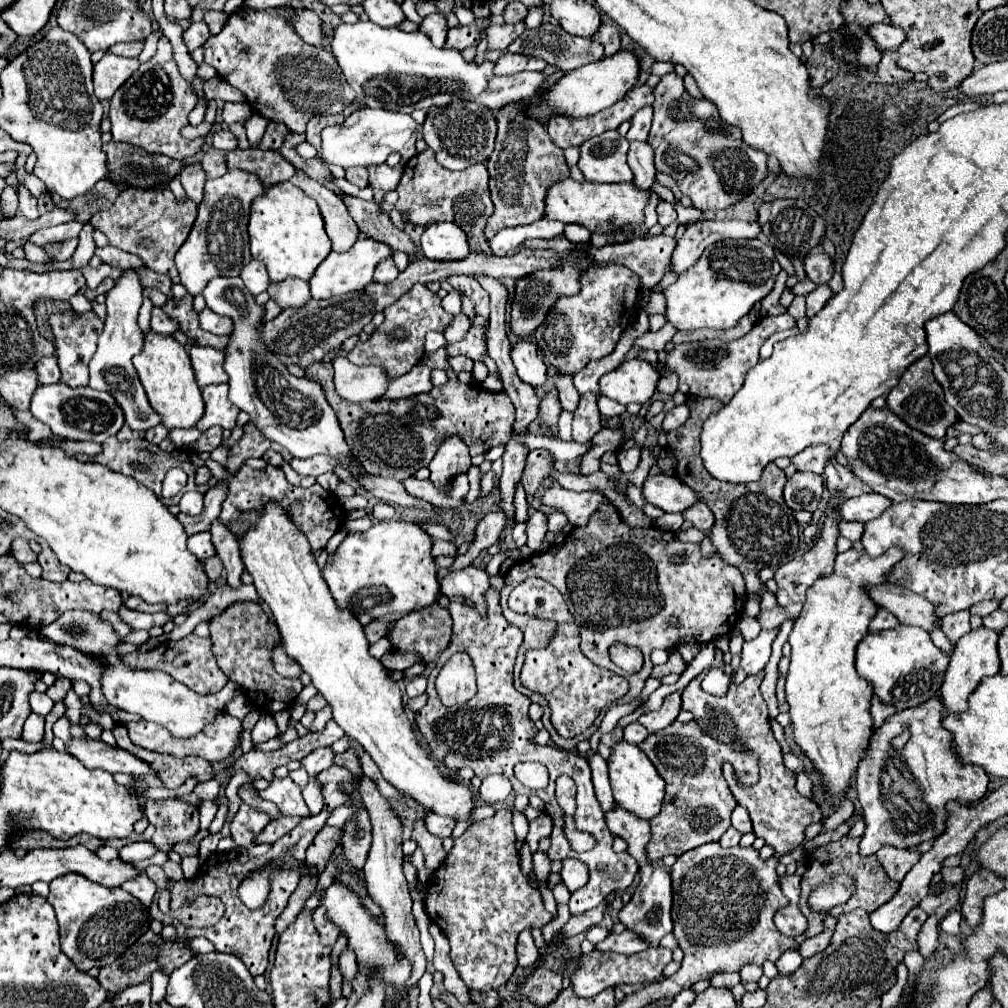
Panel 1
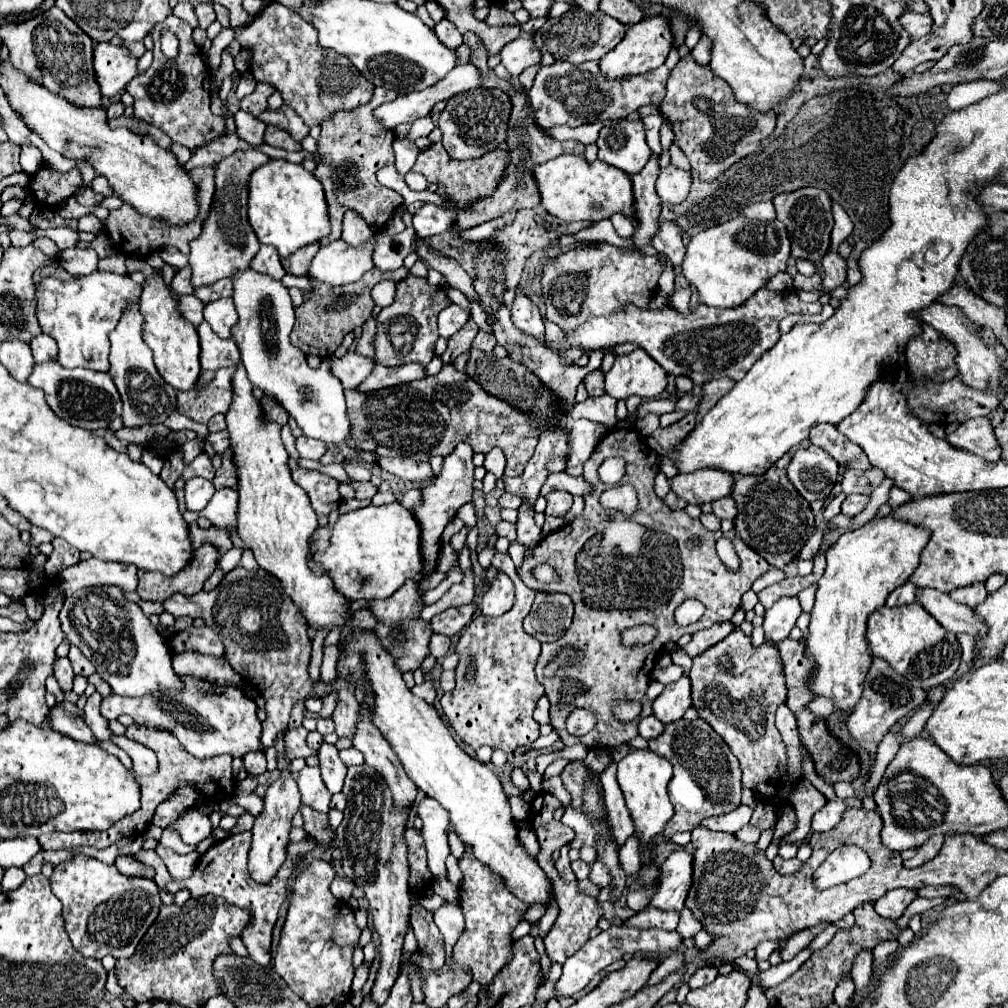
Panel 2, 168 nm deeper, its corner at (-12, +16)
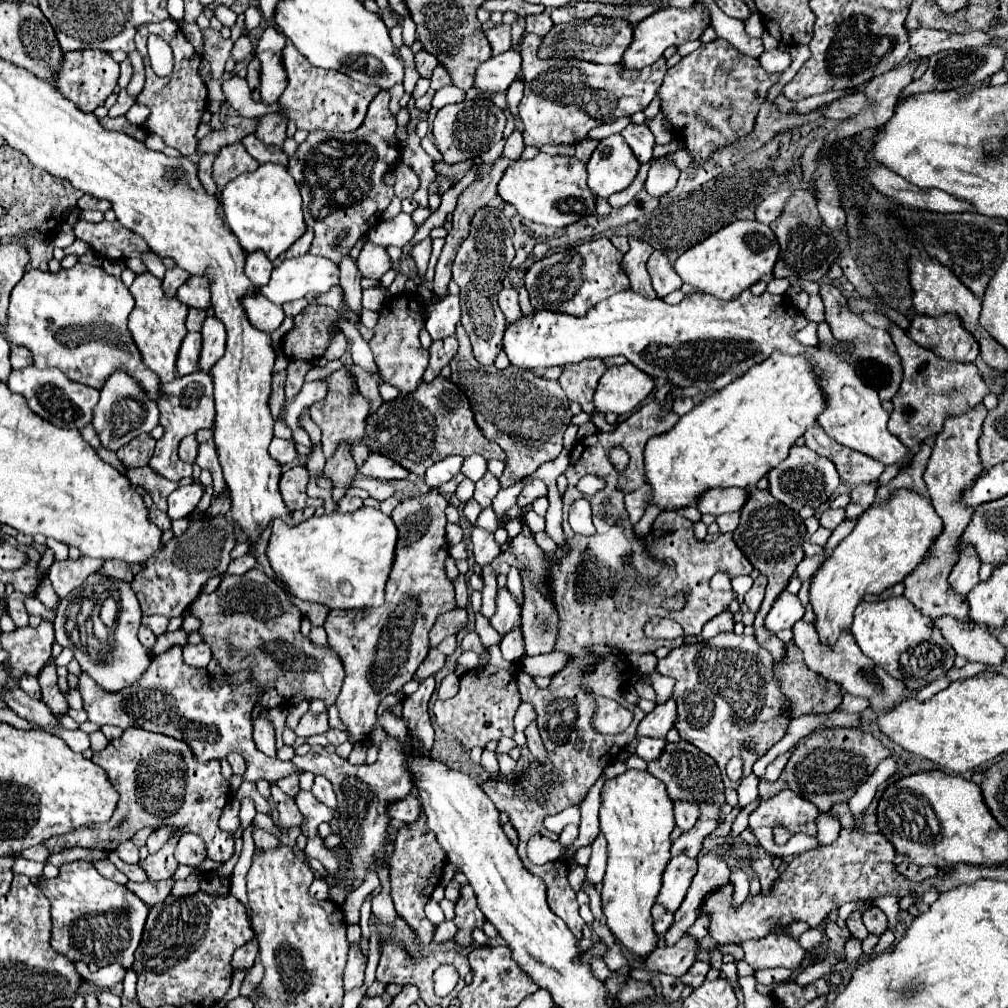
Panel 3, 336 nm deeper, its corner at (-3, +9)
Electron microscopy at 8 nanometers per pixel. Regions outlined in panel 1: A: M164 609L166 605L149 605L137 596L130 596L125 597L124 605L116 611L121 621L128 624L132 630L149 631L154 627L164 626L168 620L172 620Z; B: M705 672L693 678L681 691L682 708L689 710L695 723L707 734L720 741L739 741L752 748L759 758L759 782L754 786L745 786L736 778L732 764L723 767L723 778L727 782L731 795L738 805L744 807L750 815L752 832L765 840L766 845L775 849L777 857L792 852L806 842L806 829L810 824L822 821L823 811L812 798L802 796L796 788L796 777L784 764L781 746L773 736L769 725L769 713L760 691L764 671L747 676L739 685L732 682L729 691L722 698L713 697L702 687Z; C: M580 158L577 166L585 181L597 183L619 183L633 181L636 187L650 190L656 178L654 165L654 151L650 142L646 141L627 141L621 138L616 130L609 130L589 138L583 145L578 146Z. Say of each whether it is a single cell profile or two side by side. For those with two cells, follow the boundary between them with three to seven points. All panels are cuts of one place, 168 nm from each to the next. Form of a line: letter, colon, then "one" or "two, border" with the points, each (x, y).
A: two, border (123, 605), (139, 612), (153, 613), (159, 610), (163, 611)
B: one
C: two, border (630, 141), (627, 150), (627, 163), (632, 172), (632, 180)

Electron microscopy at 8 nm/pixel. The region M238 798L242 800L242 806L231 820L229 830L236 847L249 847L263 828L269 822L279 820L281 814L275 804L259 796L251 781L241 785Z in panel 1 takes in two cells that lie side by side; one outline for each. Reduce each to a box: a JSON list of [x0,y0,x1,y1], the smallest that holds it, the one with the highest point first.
[[238,781,281,822],[229,804,270,847]]

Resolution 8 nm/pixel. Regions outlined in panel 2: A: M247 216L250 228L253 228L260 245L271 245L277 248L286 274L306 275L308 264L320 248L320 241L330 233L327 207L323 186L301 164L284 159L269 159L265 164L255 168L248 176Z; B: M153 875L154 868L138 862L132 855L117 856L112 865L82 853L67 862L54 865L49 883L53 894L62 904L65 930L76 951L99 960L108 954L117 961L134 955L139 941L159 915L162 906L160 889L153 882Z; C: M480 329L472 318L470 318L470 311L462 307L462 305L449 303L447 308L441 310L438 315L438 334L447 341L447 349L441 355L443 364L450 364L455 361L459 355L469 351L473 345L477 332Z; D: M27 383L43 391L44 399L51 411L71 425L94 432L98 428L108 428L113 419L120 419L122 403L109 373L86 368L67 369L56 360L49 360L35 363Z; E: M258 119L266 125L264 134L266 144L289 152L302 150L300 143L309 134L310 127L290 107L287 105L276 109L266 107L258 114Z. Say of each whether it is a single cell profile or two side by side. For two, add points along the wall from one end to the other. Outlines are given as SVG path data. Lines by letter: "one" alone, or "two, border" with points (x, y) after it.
A: two, border (319, 243), (307, 243), (282, 259)
B: two, border (114, 864), (127, 876), (142, 876), (151, 879)
C: two, border (469, 316), (465, 323), (453, 335), (447, 338)
D: one
E: two, border (266, 125), (271, 124), (285, 129), (299, 143)

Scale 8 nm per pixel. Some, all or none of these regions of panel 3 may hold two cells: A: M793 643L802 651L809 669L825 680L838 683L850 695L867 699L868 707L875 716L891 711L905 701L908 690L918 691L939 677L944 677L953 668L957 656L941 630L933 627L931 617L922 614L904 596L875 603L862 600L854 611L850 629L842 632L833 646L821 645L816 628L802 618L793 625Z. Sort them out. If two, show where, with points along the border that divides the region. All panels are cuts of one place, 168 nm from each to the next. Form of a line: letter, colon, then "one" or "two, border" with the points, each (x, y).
A: two, border (849, 630), (854, 642), (861, 651), (889, 674), (898, 678), (907, 690)

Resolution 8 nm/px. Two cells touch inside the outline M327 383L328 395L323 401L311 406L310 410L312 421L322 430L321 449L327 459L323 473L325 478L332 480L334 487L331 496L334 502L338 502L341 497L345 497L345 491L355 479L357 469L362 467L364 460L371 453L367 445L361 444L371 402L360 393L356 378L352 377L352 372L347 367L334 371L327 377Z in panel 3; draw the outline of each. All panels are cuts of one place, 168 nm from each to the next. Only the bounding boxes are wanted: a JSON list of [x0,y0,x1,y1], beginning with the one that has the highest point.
[[310,367,371,469],[323,441,357,502]]

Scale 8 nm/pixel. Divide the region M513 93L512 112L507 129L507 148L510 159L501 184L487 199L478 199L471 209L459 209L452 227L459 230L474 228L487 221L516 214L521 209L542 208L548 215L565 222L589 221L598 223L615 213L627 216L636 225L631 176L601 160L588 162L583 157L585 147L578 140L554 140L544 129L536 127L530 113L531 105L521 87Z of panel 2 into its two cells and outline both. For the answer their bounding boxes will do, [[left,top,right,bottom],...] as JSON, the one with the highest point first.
[[452,86,586,230],[531,154,636,225]]

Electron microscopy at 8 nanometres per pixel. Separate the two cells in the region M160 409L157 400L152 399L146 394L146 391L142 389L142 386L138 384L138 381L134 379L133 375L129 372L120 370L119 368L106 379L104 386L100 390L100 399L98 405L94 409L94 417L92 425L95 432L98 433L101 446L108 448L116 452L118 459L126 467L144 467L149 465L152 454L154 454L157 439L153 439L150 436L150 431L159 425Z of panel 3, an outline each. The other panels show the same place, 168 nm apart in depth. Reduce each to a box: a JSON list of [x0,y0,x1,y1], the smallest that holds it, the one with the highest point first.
[[92,368,160,452],[116,434,157,467]]

